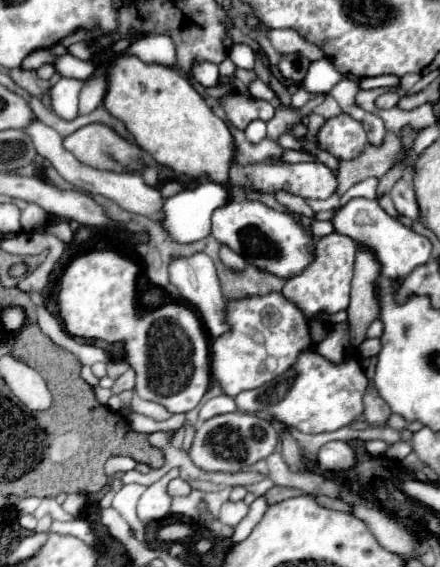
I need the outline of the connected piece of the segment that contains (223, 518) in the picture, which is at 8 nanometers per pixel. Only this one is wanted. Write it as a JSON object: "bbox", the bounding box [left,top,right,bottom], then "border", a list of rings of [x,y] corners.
{"bbox":[219,501,249,527],"border":[[[227,501],[227,503],[223,503],[223,507],[221,507],[219,521],[225,523],[225,525],[235,527],[235,525],[247,515],[247,511],[249,511],[249,507],[245,505],[245,501],[237,501],[237,503]]]}

